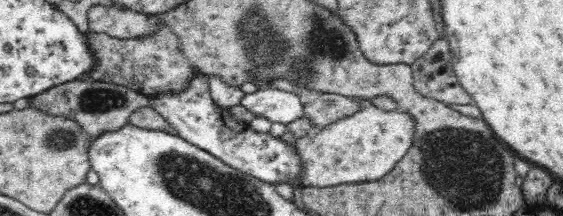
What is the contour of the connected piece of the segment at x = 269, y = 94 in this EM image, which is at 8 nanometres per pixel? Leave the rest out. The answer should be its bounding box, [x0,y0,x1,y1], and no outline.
[241,86,304,124]

